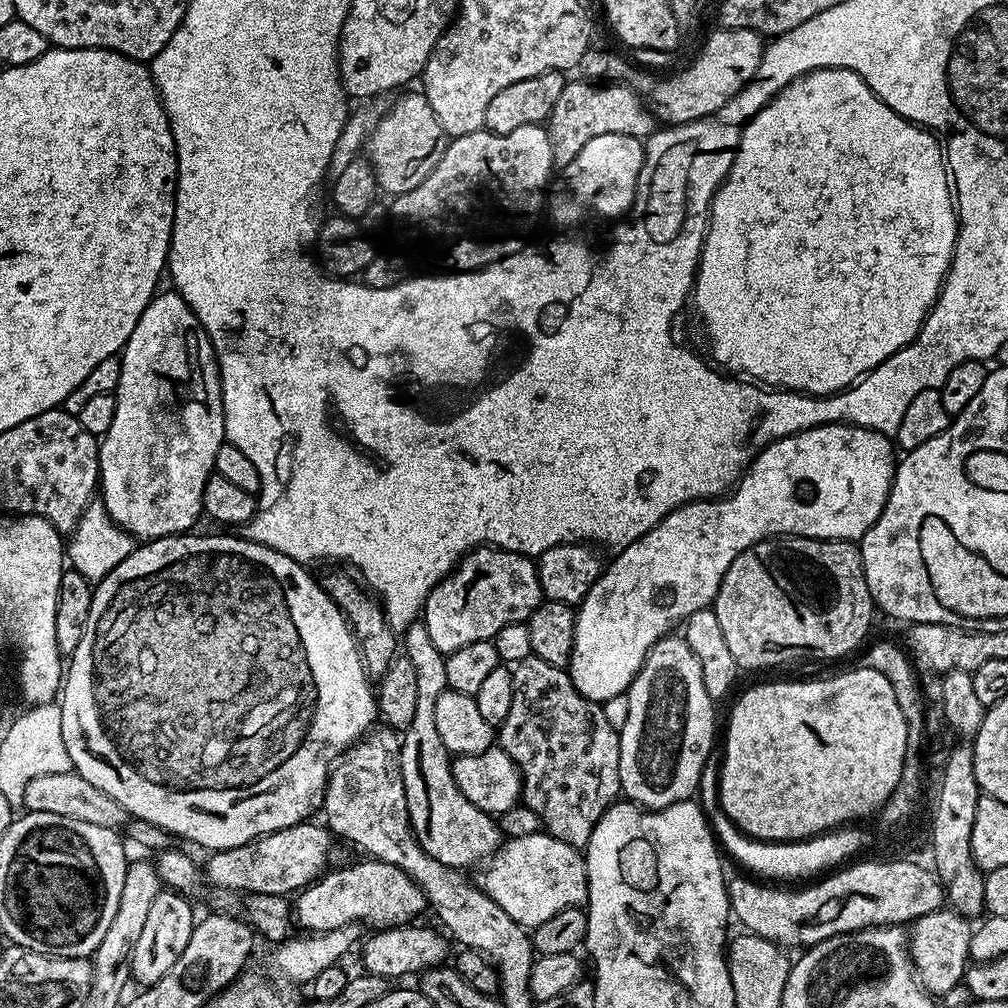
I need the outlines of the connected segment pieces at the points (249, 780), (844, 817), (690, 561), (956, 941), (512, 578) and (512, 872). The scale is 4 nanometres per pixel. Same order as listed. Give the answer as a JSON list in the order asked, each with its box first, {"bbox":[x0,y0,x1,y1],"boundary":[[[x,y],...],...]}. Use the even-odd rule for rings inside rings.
[{"bbox":[58,535,378,852],"boundary":[[[196,535],[163,536],[133,547],[129,556],[122,558],[93,587],[90,618],[86,618],[82,642],[70,654],[72,661],[67,661],[58,703],[62,710],[62,742],[66,742],[66,754],[70,754],[78,775],[98,786],[102,794],[110,794],[114,802],[128,811],[129,817],[145,819],[181,841],[189,840],[212,852],[221,852],[286,826],[305,823],[311,817],[308,815],[323,805],[324,788],[334,761],[373,727],[378,713],[374,688],[368,685],[370,677],[364,671],[360,645],[352,635],[348,619],[318,580],[308,576],[305,565],[239,535]]]},{"bbox":[720,666,906,842],"boundary":[[[857,666],[853,672],[840,672],[829,680],[792,680],[789,684],[760,684],[757,688],[748,688],[740,696],[740,701],[732,708],[732,717],[728,720],[728,737],[724,740],[724,760],[720,769],[720,804],[732,819],[739,831],[754,840],[769,842],[787,842],[807,840],[822,832],[831,832],[834,828],[849,822],[860,822],[863,816],[872,816],[883,809],[884,803],[894,794],[898,778],[902,778],[902,766],[906,758],[906,718],[898,710],[894,698],[894,689],[890,682],[870,670]]]},{"bbox":[568,424,898,702],"boundary":[[[819,424],[810,430],[802,430],[798,434],[790,434],[786,438],[776,440],[772,444],[765,446],[762,451],[756,454],[756,459],[751,461],[750,467],[730,494],[725,494],[719,498],[710,500],[693,500],[691,504],[683,504],[681,508],[675,508],[658,526],[654,526],[642,538],[630,542],[625,548],[619,549],[612,561],[607,561],[606,567],[600,573],[600,579],[590,586],[586,598],[580,601],[575,609],[576,625],[574,626],[574,646],[572,647],[572,657],[568,660],[568,677],[574,682],[576,691],[581,692],[586,698],[597,702],[603,702],[622,696],[627,693],[628,687],[632,684],[632,679],[638,674],[638,670],[644,664],[645,658],[651,652],[653,646],[660,641],[663,636],[669,635],[672,628],[688,619],[690,614],[698,610],[709,607],[715,601],[722,578],[726,570],[730,570],[730,562],[738,558],[740,552],[747,548],[753,548],[761,540],[771,540],[773,538],[783,538],[785,536],[806,536],[810,540],[851,540],[859,541],[868,531],[874,522],[882,514],[882,510],[888,501],[888,495],[892,489],[892,479],[896,476],[896,465],[898,456],[892,453],[894,444],[887,436],[880,432],[875,432],[869,428],[857,428],[855,424]]]},{"bbox":[910,906,974,998],"boundary":[[[941,906],[910,925],[910,959],[918,969],[919,979],[933,997],[943,998],[952,987],[958,987],[970,964],[968,950],[974,924],[969,917],[959,916],[947,906]]]},{"bbox":[422,546,542,654],"boundary":[[[481,546],[467,552],[452,573],[428,592],[422,622],[434,646],[447,654],[462,650],[462,646],[470,646],[470,642],[495,641],[502,626],[527,622],[540,603],[542,593],[533,557]]]},{"bbox":[478,830,588,930],"boundary":[[[543,830],[526,834],[526,838],[505,839],[483,868],[478,887],[525,930],[537,928],[546,918],[554,918],[558,910],[579,908],[588,903],[588,871],[581,849]]]}]

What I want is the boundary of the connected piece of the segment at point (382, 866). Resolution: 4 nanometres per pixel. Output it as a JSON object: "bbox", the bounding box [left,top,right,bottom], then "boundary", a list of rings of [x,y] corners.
{"bbox":[294,858,426,933],"boundary":[[[364,858],[361,864],[352,864],[349,868],[340,868],[337,872],[325,871],[320,879],[312,881],[307,888],[300,889],[294,896],[294,920],[306,928],[309,933],[333,932],[339,928],[345,928],[348,924],[376,924],[372,926],[404,926],[412,920],[420,911],[426,908],[424,892],[415,884],[409,876],[398,866],[390,866],[381,860]]]}

